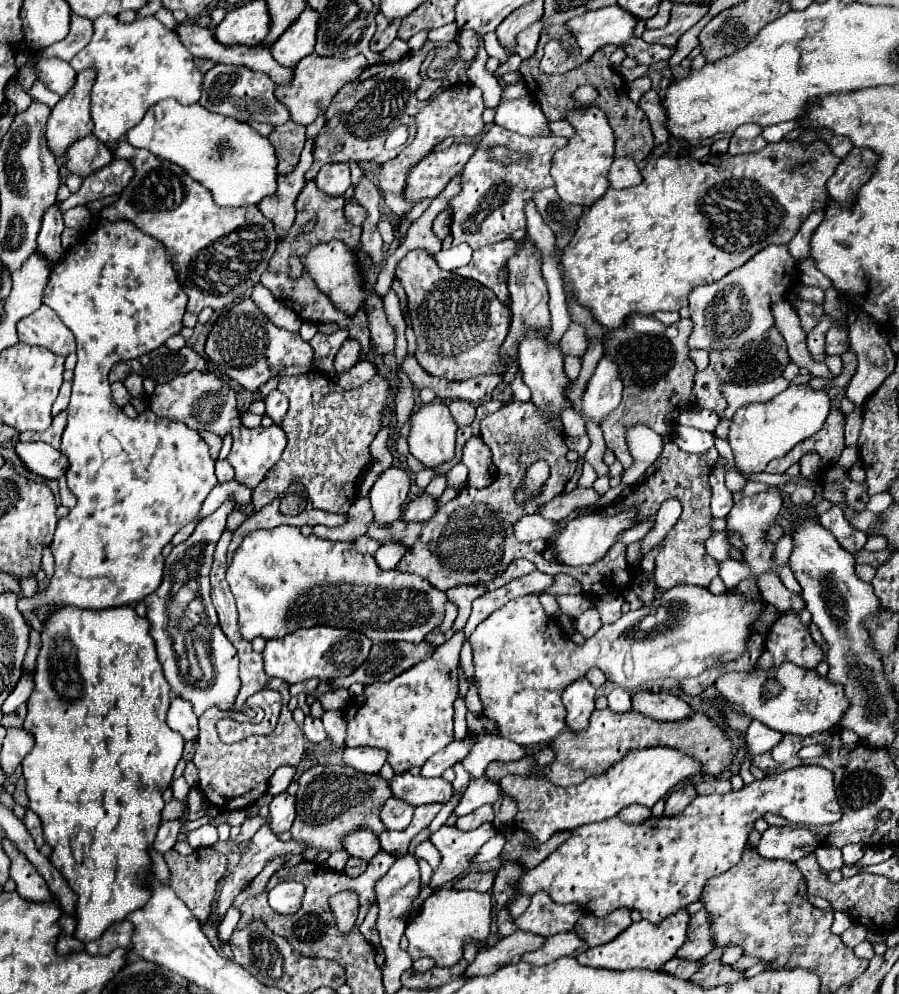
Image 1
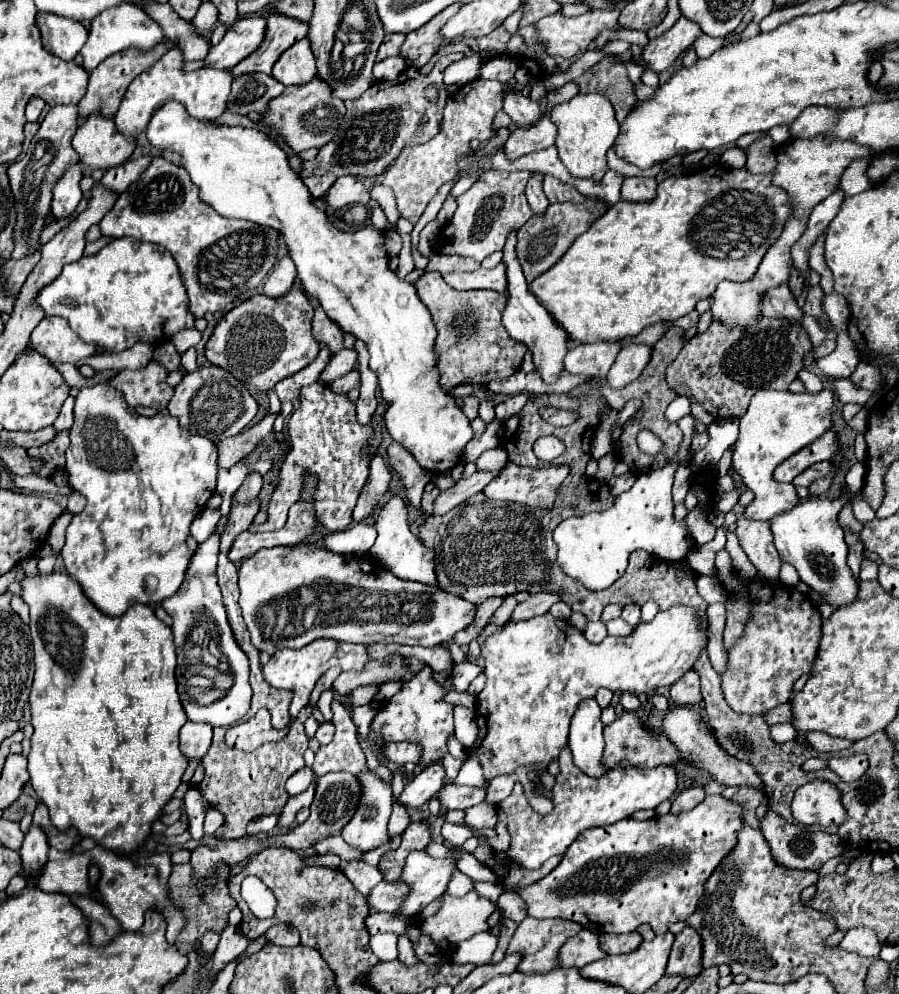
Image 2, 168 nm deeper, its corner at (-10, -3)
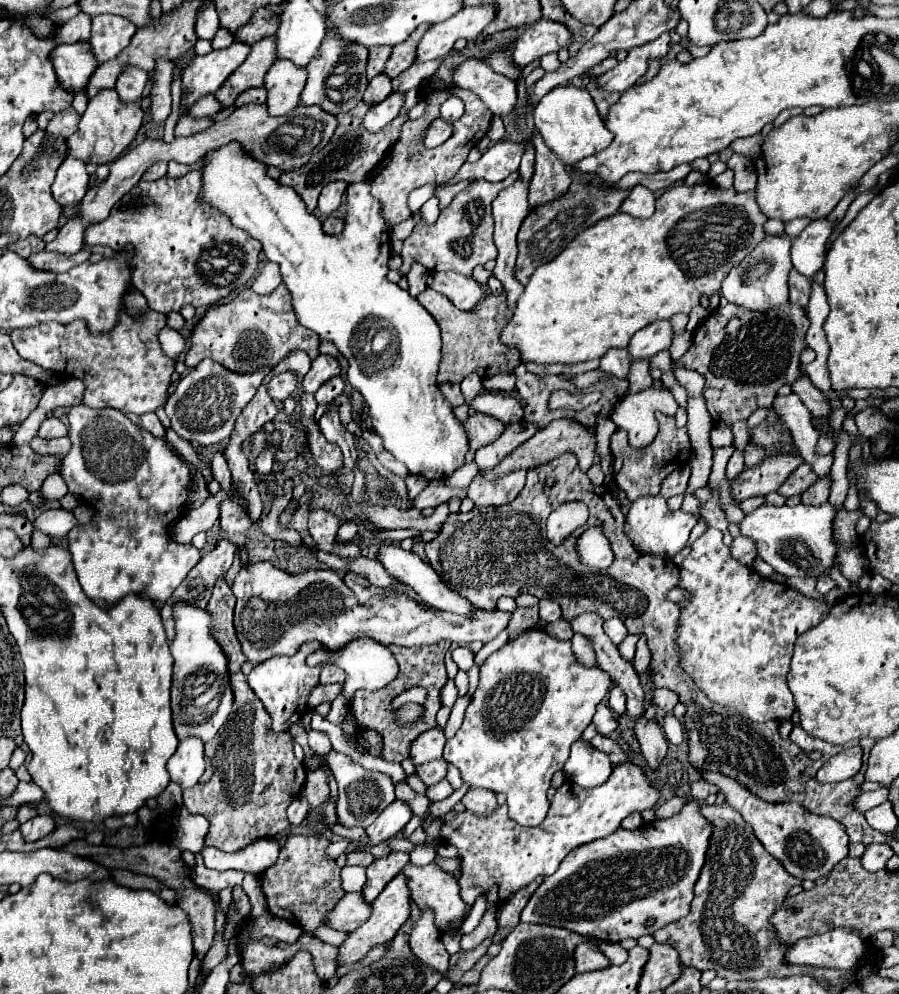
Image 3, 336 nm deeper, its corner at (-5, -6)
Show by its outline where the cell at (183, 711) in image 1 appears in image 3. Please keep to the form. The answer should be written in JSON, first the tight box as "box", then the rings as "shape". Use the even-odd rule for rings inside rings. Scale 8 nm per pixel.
{"box":[168,737,206,789],"shape":[[[200,737],[182,739],[176,753],[168,761],[170,779],[176,781],[182,789],[190,789],[198,783],[204,769],[206,769],[206,759],[204,759],[202,739]]]}

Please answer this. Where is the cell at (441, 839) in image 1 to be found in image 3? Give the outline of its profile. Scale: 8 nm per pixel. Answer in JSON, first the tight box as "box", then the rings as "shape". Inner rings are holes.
{"box":[338,873,412,965],"shape":[[[398,873],[380,893],[380,897],[376,897],[376,901],[372,903],[372,915],[370,919],[360,925],[356,931],[350,933],[350,937],[338,947],[338,965],[350,965],[358,959],[362,959],[366,955],[366,951],[376,945],[376,943],[386,943],[390,941],[398,929],[408,921],[410,917],[410,905],[412,905],[412,893],[408,887],[408,877],[404,877],[404,873]]]}

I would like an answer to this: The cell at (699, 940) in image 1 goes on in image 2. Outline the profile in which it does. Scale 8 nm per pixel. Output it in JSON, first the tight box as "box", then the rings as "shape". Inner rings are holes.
{"box":[665,928,701,978],"shape":[[[683,928],[673,942],[665,974],[693,978],[701,972],[701,938],[693,928]]]}

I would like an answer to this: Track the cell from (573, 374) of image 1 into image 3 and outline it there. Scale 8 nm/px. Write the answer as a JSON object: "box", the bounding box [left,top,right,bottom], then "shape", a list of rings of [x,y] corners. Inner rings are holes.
{"box":[598,347,630,379],"shape":[[[612,347],[598,361],[600,361],[600,367],[598,367],[600,371],[612,373],[618,379],[626,379],[628,371],[630,371],[630,361],[628,361],[628,351],[626,349]]]}

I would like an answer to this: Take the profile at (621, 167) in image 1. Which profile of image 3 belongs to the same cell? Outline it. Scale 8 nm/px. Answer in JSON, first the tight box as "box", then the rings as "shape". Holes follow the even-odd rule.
{"box":[620,185,656,219],"shape":[[[636,185],[636,187],[628,193],[628,197],[622,201],[620,211],[628,213],[628,215],[632,215],[632,217],[642,217],[642,219],[646,219],[646,217],[650,217],[650,215],[654,213],[654,201],[656,201],[656,197],[654,197],[654,193],[652,193],[648,187]]]}

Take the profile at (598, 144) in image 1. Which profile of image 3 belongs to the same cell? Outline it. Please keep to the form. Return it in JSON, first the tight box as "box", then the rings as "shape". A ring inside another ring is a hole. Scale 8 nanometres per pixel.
{"box":[534,85,614,167],"shape":[[[558,85],[550,93],[546,93],[534,109],[534,123],[544,143],[552,149],[552,153],[558,155],[564,161],[564,165],[572,167],[584,157],[600,153],[614,139],[614,133],[606,129],[602,117],[598,115],[598,109],[590,93],[574,85]]]}

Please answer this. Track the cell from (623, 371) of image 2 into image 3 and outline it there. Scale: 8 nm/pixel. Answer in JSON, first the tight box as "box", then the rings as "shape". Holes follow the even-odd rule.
{"box":[628,321,674,361],"shape":[[[656,321],[656,323],[640,329],[636,333],[636,337],[630,339],[630,345],[628,345],[630,361],[652,359],[656,353],[670,347],[672,335],[674,335],[674,331],[668,321]]]}

